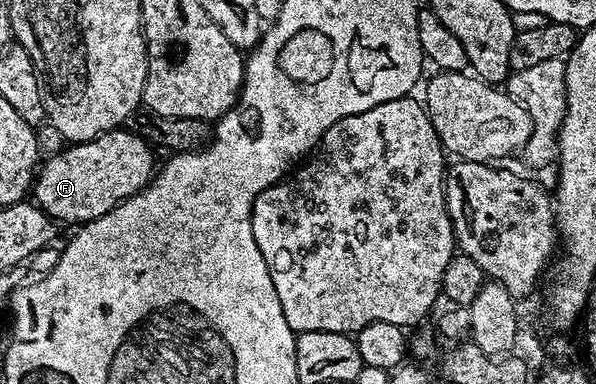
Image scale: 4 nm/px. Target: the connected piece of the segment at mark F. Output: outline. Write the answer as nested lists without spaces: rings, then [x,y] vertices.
[[[128,127],[111,129],[105,136],[95,137],[89,141],[78,141],[69,144],[67,148],[68,150],[64,149],[61,153],[46,158],[45,161],[43,158],[42,168],[35,174],[30,186],[35,205],[57,223],[64,220],[66,224],[72,225],[71,227],[76,227],[91,221],[94,217],[106,215],[116,204],[131,197],[133,193],[139,193],[154,176],[151,157],[151,153],[154,152],[153,146]]]

